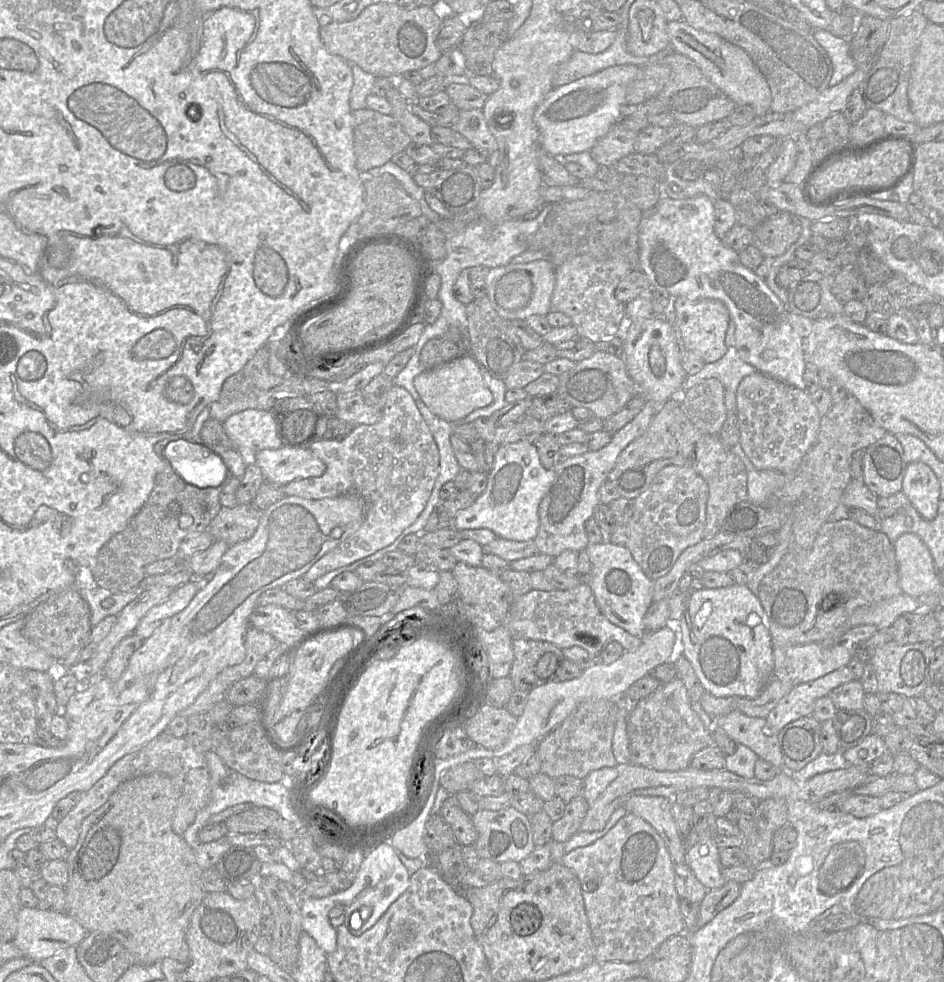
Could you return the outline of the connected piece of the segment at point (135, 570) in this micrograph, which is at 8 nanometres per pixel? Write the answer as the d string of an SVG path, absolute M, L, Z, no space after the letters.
M167 462L166 467L162 470L161 473L159 473L156 476L155 479L155 485L153 490L151 491L146 503L143 505L143 507L139 510L139 512L130 520L126 528L117 534L115 534L107 543L105 543L99 550L98 555L96 559L93 561L93 563L90 566L80 566L80 567L89 567L90 570L93 573L93 577L97 583L97 585L101 588L104 588L108 591L110 591L112 594L121 594L128 591L131 591L132 589L138 587L140 583L145 579L147 576L145 573L145 566L159 560L164 560L168 558L176 558L178 554L178 548L181 542L188 536L194 536L197 535L203 531L206 531L208 529L208 526L210 522L214 519L214 517L217 515L219 510L221 509L220 504L220 498L219 495L223 489L223 487L228 483L230 480L231 473L226 468L226 480L217 487L208 487L208 488L198 488L194 485L191 485L184 481L171 467L170 463Z

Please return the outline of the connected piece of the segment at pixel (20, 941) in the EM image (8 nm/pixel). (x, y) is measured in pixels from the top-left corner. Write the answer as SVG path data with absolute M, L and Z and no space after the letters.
M22 907L17 915L17 931L12 942L23 956L33 962L40 962L66 947L76 947L87 933L86 929L66 912L56 912L40 907Z

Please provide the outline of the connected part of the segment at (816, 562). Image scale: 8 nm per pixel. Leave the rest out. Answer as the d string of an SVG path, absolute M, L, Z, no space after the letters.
M842 519L825 522L810 550L801 553L787 552L777 566L761 580L758 597L766 614L772 646L793 646L838 639L845 632L845 623L857 608L902 593L898 563L893 543L888 536L853 520Z

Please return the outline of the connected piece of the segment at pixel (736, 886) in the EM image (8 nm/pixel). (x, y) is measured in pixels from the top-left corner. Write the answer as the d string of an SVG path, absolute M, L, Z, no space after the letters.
M728 881L721 888L709 890L700 902L700 913L694 930L703 927L718 913L733 904L740 896L741 889L741 884Z

